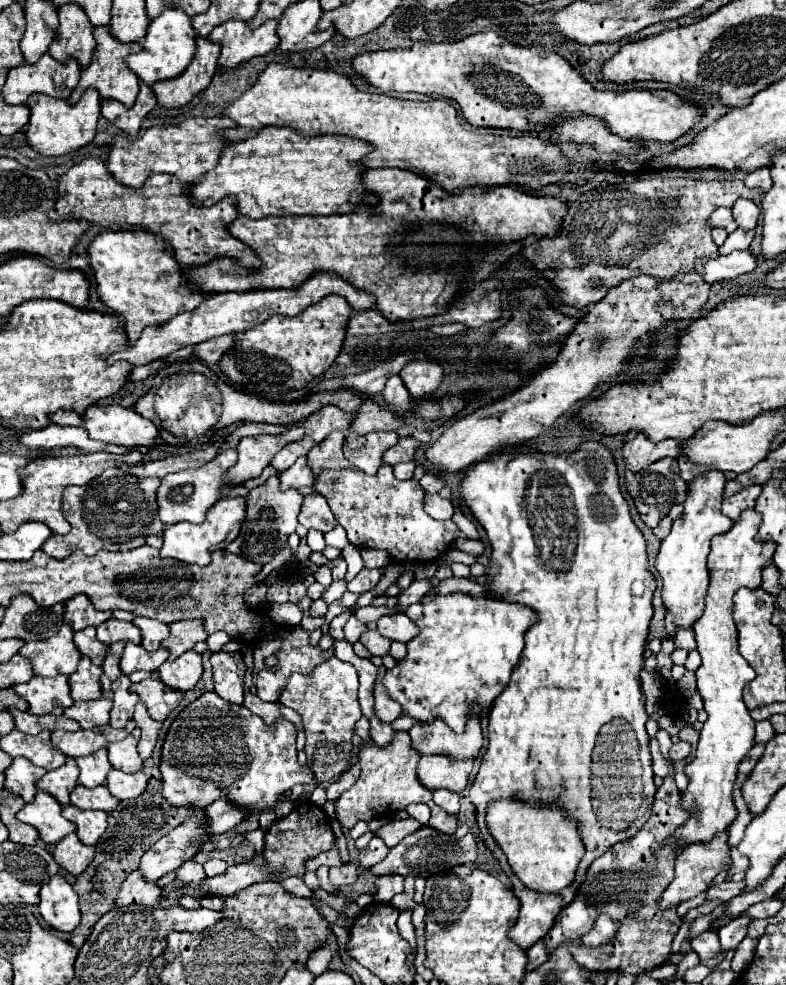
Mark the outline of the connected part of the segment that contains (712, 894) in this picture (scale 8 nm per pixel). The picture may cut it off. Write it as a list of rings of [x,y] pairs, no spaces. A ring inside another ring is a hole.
[[[723,881],[723,883],[717,883],[717,885],[711,885],[707,889],[707,901],[713,901],[713,899],[721,899],[721,901],[729,901],[733,899],[735,895],[741,893],[741,883],[733,883],[733,881]]]

